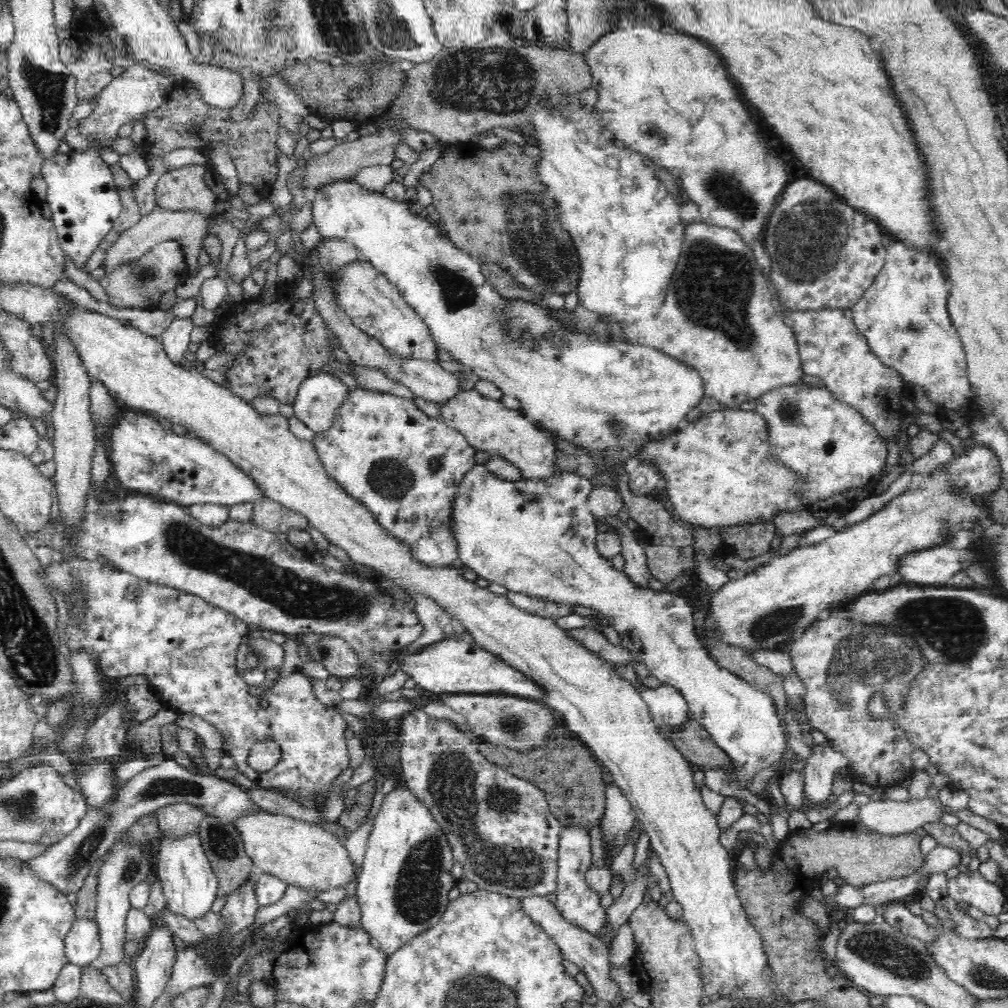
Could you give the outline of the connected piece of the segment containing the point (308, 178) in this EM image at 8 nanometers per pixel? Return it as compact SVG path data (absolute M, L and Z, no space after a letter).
M379 120L376 123L378 123L379 128L375 134L359 137L354 141L338 141L329 152L304 156L303 167L301 168L303 171L299 176L299 186L316 191L328 186L328 184L334 184L334 182L352 182L352 180L355 180L355 174L358 174L359 170L367 166L390 165L395 159L394 152L398 143L401 142L401 138L396 131L386 129Z

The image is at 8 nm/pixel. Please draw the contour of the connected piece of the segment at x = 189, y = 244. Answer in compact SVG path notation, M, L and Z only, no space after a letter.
M156 206L148 216L141 219L126 232L119 235L118 240L106 249L106 258L102 267L106 272L122 266L132 260L138 260L147 250L153 246L167 241L175 241L181 244L186 255L186 263L188 264L188 276L196 276L199 271L199 252L203 248L202 239L208 234L208 224L214 216L204 211L196 209L180 209L179 211L160 210Z

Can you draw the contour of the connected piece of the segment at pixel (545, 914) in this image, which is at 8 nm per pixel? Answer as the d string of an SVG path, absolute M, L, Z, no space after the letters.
M528 895L521 898L521 901L524 912L548 933L548 936L558 944L563 956L578 966L580 972L586 976L594 988L596 998L605 1000L610 1005L614 1000L620 1000L620 988L609 976L611 971L611 962L609 961L610 947L597 936L590 934L586 929L580 928L576 926L576 923L566 920L555 903L552 902L550 896Z

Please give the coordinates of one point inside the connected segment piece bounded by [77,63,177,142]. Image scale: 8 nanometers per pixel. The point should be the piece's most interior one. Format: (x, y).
(136, 89)

